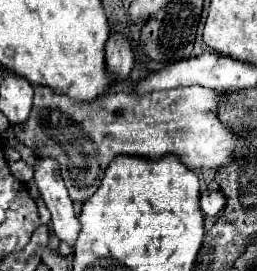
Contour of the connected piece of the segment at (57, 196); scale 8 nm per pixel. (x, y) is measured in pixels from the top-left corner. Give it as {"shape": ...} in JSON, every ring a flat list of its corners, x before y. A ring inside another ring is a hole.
{"shape":[[38,159,34,165,34,181,40,189,40,195,46,207,52,213,52,227,58,241,66,243,68,247,76,245,80,233,80,221,72,209,72,201,64,187,64,179,56,161,52,159]]}

